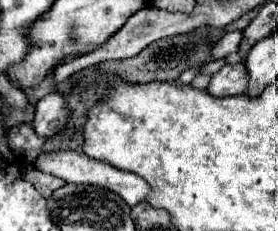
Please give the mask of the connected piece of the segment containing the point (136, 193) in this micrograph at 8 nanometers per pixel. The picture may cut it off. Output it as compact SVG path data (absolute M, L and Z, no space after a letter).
M60 150L60 152L52 152L52 154L40 154L40 158L36 160L36 168L42 170L42 172L48 172L48 174L54 174L54 176L66 180L66 182L72 182L72 184L106 188L106 190L118 194L128 206L136 206L136 204L144 202L148 198L148 194L150 194L150 186L140 176L124 172L124 170L118 170L118 168L108 166L108 164L102 164L98 160L88 158L86 154L78 154L78 152L72 152L72 150L68 150L68 152Z

